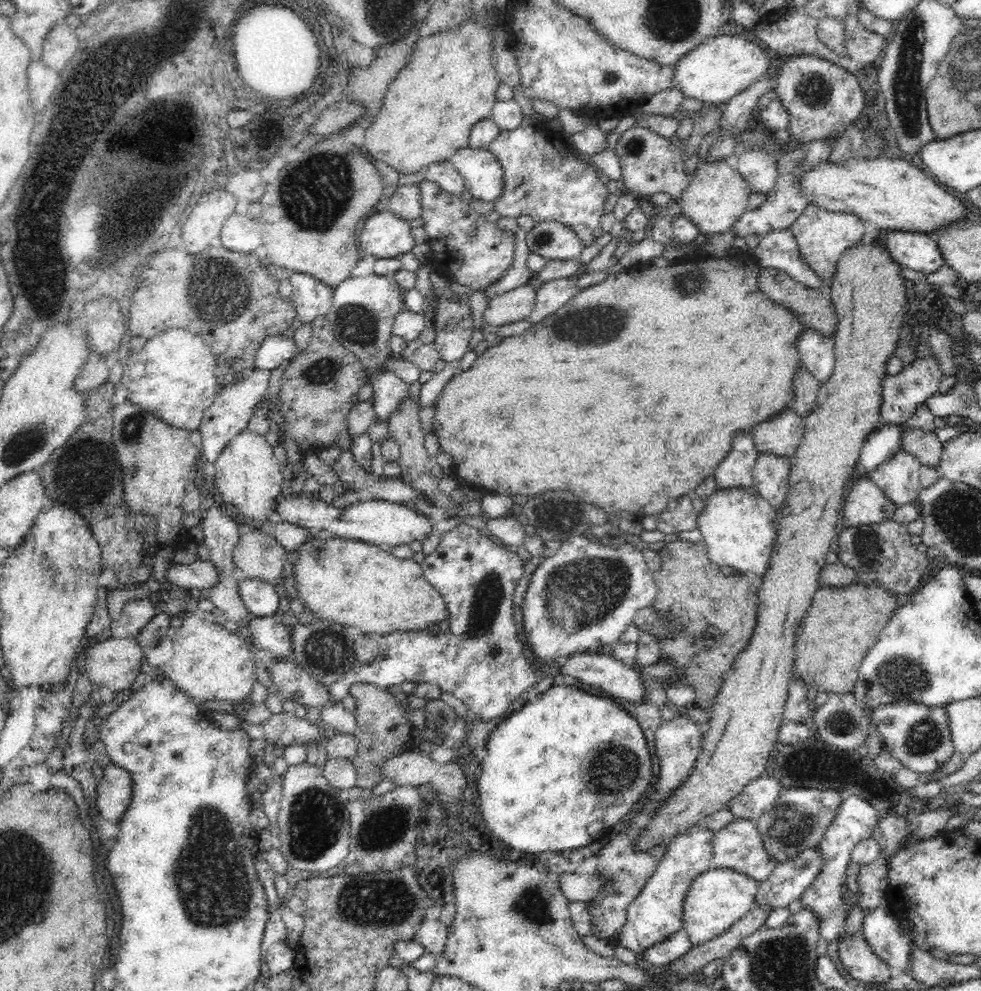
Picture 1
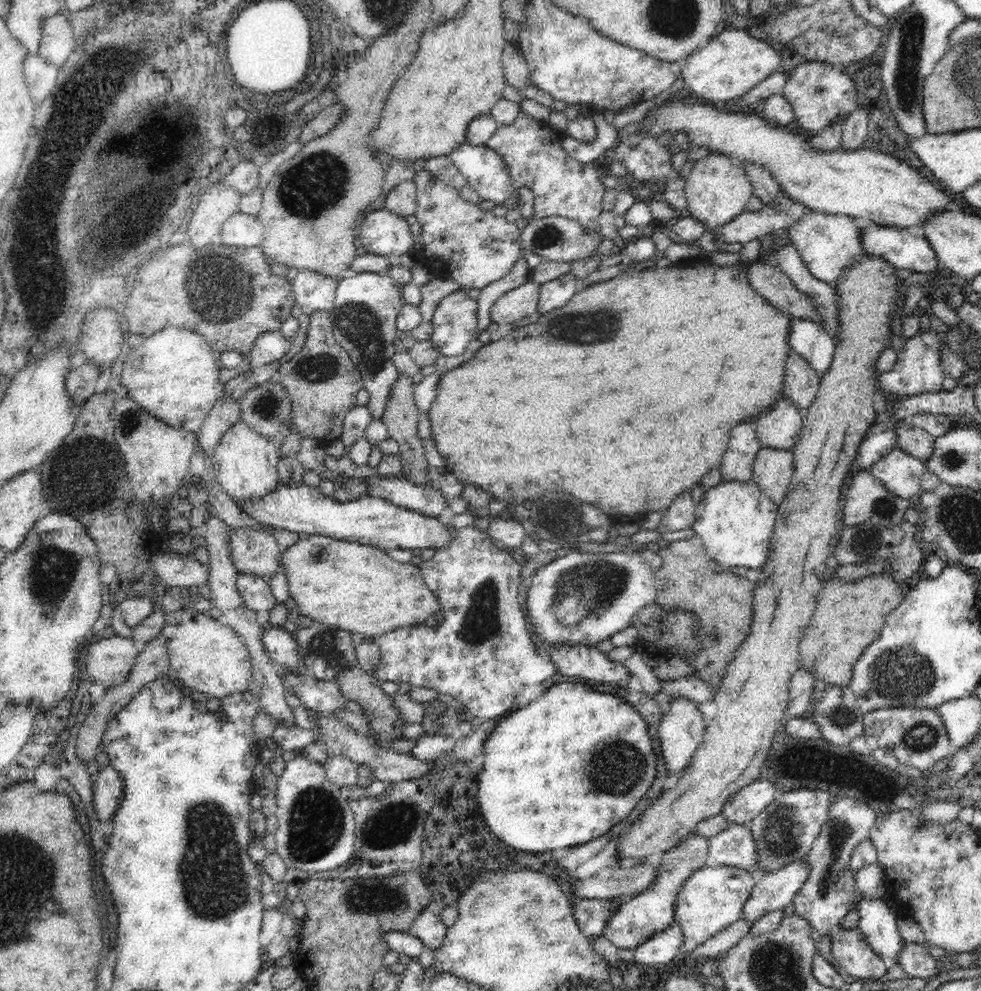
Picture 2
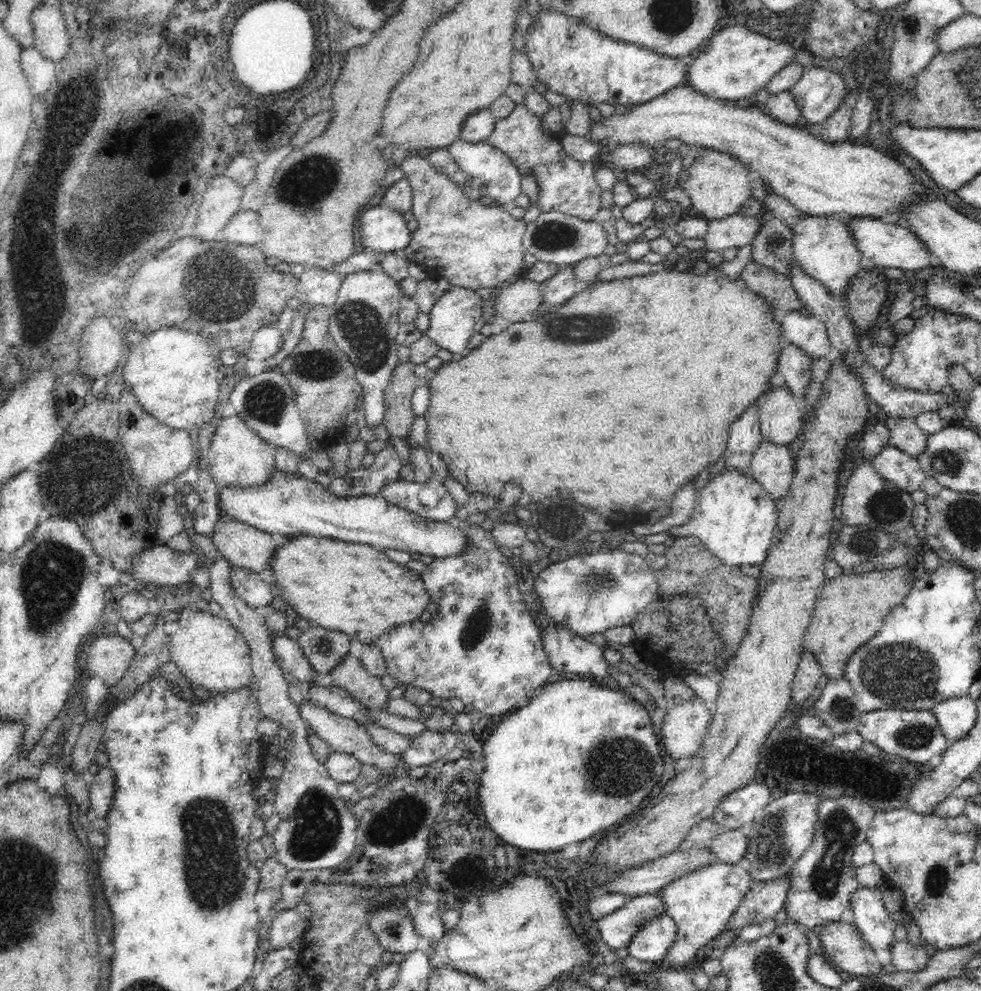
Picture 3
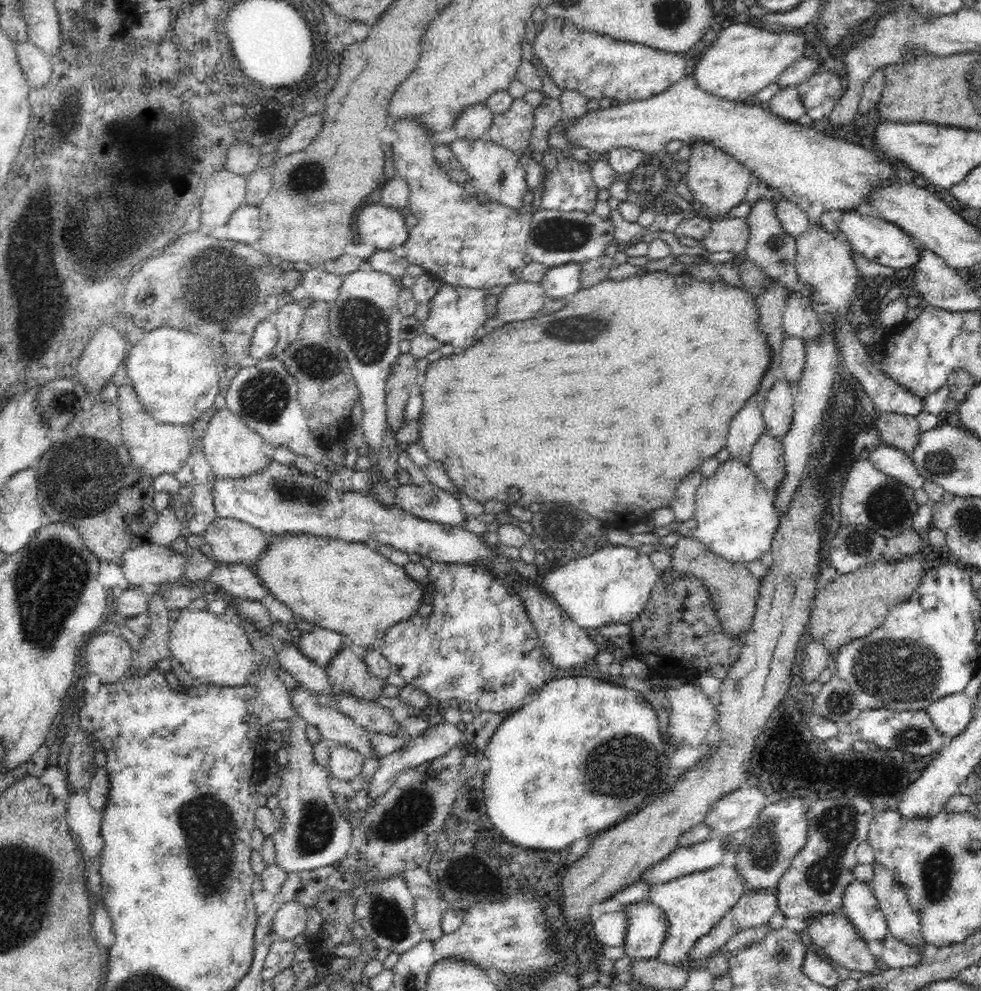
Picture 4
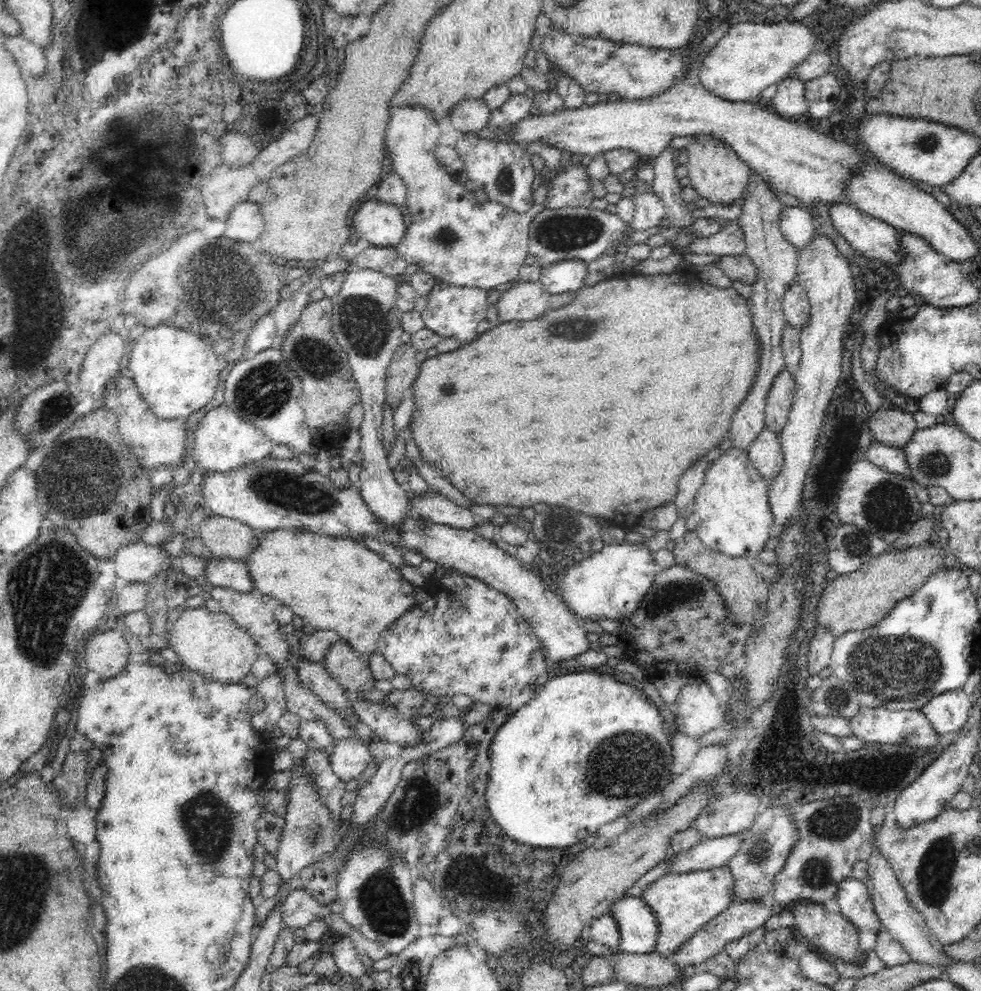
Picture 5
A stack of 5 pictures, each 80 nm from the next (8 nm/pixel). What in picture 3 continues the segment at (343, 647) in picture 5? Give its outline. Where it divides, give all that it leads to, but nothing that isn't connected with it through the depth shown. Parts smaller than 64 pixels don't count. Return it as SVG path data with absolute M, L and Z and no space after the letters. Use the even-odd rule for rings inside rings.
M348 653L340 664L337 664L330 672L330 678L332 678L331 684L343 688L347 693L350 693L354 699L358 700L359 703L366 705L369 710L386 710L386 701L388 693L386 688L382 685L382 677L377 677L370 674L362 661Z

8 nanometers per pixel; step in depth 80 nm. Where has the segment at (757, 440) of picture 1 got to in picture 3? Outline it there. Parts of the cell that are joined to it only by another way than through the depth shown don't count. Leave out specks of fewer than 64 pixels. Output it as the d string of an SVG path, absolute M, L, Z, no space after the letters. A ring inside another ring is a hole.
M784 385L774 386L760 398L758 412L763 440L787 446L800 435L802 405Z

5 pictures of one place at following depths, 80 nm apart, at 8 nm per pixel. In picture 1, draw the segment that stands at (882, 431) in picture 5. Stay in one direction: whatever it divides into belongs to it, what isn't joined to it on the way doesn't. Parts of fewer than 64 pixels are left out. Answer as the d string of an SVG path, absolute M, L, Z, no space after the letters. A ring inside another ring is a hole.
M915 429L903 430L901 450L914 455L924 466L937 468L942 442L936 433Z

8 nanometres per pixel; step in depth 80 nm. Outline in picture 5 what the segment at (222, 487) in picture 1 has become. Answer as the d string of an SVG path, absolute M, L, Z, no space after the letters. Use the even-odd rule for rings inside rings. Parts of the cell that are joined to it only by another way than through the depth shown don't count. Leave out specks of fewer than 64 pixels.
M223 404L205 412L205 416L199 420L193 433L193 442L189 445L188 454L185 460L192 472L194 467L207 468L209 472L225 473L233 471L243 464L258 462L259 460L266 458L273 452L273 448L275 447L275 444L266 437L266 434L260 431L260 429L257 429L252 422L244 420L244 418L238 416L237 412L230 410Z

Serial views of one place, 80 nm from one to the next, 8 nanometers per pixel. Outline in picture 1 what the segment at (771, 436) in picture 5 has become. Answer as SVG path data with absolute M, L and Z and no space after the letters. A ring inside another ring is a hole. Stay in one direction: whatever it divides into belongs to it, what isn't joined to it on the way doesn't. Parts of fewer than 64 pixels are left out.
M760 453L753 466L753 486L774 509L782 508L788 496L790 461L788 457Z

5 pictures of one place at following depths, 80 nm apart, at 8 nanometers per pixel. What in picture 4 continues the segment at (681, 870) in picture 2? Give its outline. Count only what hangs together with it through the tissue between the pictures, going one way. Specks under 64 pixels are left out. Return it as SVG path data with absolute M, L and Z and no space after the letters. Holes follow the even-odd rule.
M620 908L616 912L597 913L593 917L593 930L598 940L605 946L622 946L626 936L627 916Z

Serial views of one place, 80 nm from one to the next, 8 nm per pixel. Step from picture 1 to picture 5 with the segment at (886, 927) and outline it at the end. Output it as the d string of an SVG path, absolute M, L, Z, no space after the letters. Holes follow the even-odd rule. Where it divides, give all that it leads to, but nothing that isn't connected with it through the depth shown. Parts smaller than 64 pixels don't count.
M850 876L841 880L837 886L835 899L840 906L840 913L846 920L854 923L858 930L868 930L876 935L882 929L880 919L873 912L873 902L865 881Z

